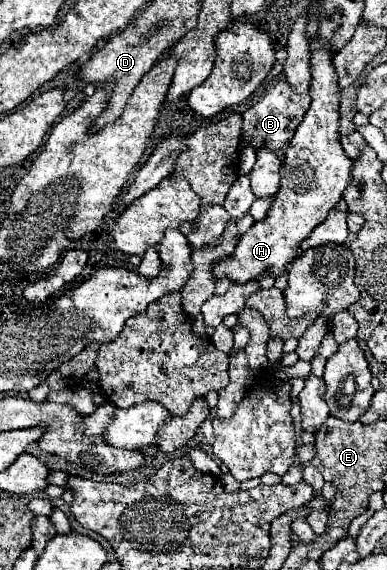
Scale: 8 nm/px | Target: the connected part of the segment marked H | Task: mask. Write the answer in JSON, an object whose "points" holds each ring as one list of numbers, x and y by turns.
{"points":[[317,17,309,19,311,35,311,107,297,127,289,147,285,151,285,163,281,165,281,187,273,197,267,217,255,223,239,241,233,255,215,265,213,275,217,279,229,277,235,283,247,283,261,275,281,275,285,265,297,257,299,243,309,237,313,227,325,221,329,211,341,199,351,177,351,159,339,145,339,87,337,73,333,69,329,49,317,37]]}

